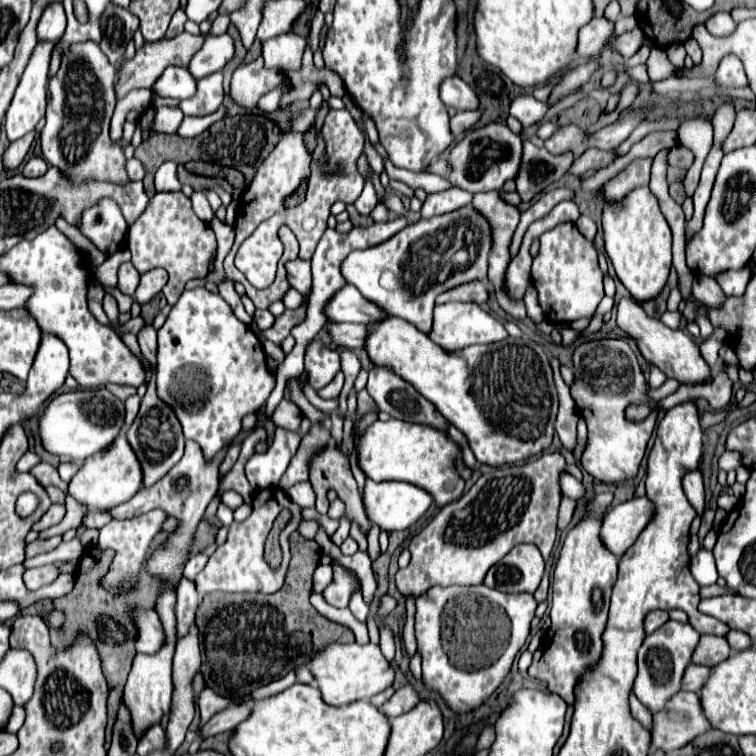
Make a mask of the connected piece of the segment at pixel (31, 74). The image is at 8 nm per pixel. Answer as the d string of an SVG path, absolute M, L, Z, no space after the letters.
M39 41L31 53L31 59L21 75L21 81L17 85L17 91L15 91L15 97L7 109L7 115L5 115L5 133L9 137L9 141L15 141L15 139L21 139L25 133L33 131L37 121L41 117L45 117L45 105L47 105L47 79L49 79L49 61L51 61L51 53L55 49L55 43L51 41Z

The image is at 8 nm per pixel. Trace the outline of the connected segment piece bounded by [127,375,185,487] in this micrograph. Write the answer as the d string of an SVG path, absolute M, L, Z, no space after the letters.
M155 375L147 387L145 397L141 399L141 409L137 413L137 419L127 429L127 441L131 449L135 451L141 471L143 471L143 487L155 485L181 457L183 457L183 445L185 437L181 433L181 425L177 417L173 417L173 411L169 411L169 405L165 405L157 393L155 393Z

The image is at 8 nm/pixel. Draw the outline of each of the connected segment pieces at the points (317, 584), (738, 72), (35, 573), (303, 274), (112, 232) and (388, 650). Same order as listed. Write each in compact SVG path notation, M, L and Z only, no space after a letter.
M319 565L315 569L315 575L313 575L313 589L317 593L321 593L331 583L333 583L333 567L331 565Z
M733 55L723 57L723 61L719 63L717 73L715 73L715 79L717 79L717 83L729 85L729 87L745 87L747 85L743 65Z
M43 565L43 567L37 567L37 569L29 569L23 573L23 581L27 585L27 589L31 591L37 591L41 589L43 585L49 585L53 583L57 577L59 577L59 567L55 565Z
M293 259L285 263L287 269L287 281L293 289L297 289L299 293L309 293L311 291L311 269L309 269L309 261L303 259Z
M105 197L93 207L83 209L79 219L79 231L107 257L127 247L127 223L119 205Z
M381 625L379 633L381 633L381 653L383 653L383 655L385 655L385 659L391 663L391 661L393 661L393 655L395 655L393 633L391 633L391 631L389 631L385 625Z

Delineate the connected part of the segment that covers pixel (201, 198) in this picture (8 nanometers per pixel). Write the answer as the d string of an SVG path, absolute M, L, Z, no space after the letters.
M193 191L191 203L193 203L193 211L197 213L197 217L199 217L201 221L205 221L205 223L211 223L211 221L213 221L215 213L213 213L207 197L205 197L201 191Z

